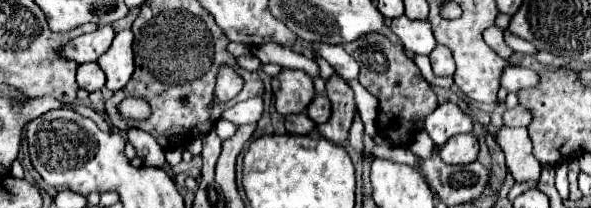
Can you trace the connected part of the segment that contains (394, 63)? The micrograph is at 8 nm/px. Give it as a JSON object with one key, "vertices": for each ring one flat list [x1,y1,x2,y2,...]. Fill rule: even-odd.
{"vertices":[[371,33,353,43,345,43,343,47,361,67,359,83,379,99,379,117,377,117,379,135,383,135,389,143,397,147,407,145,413,133,417,131,415,119,423,121,437,107,437,97,431,91,429,83,423,79,419,67,413,63,411,57,407,57,401,45,391,43,389,37,379,33]]}

